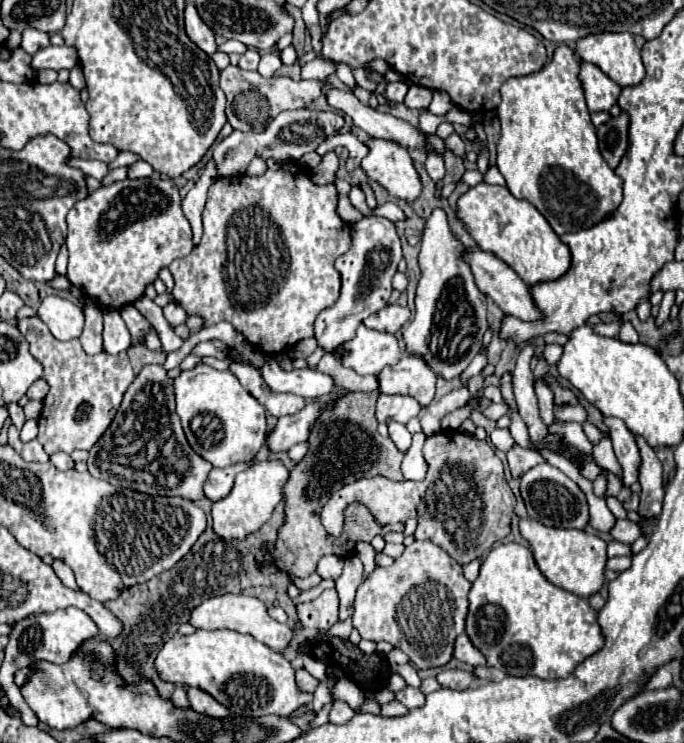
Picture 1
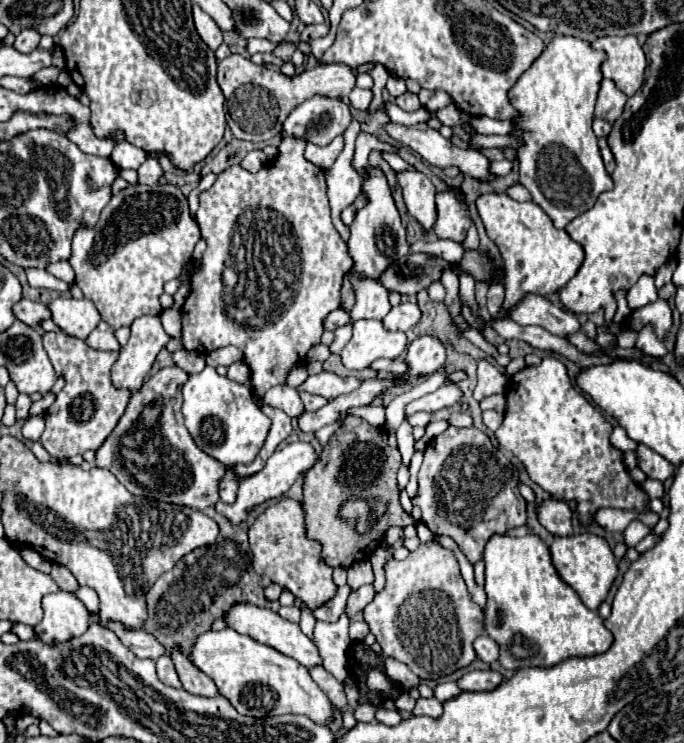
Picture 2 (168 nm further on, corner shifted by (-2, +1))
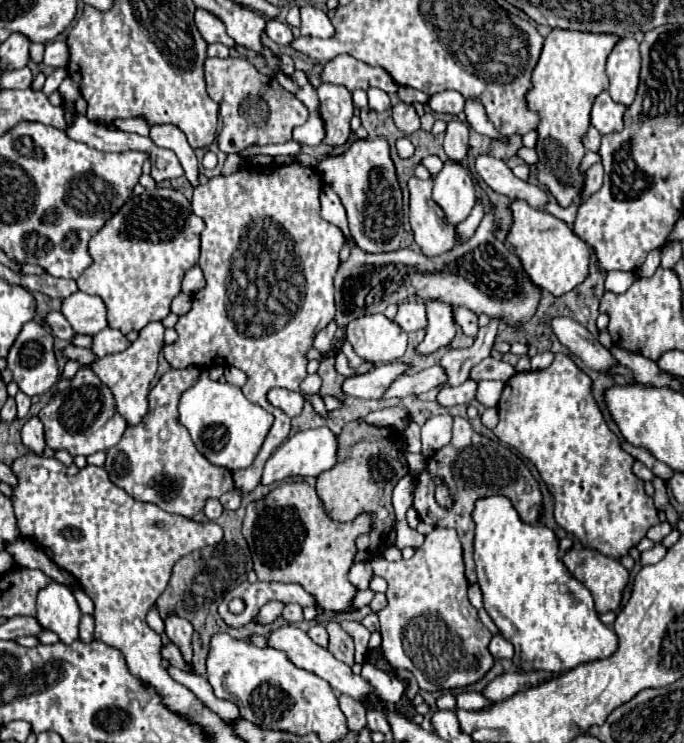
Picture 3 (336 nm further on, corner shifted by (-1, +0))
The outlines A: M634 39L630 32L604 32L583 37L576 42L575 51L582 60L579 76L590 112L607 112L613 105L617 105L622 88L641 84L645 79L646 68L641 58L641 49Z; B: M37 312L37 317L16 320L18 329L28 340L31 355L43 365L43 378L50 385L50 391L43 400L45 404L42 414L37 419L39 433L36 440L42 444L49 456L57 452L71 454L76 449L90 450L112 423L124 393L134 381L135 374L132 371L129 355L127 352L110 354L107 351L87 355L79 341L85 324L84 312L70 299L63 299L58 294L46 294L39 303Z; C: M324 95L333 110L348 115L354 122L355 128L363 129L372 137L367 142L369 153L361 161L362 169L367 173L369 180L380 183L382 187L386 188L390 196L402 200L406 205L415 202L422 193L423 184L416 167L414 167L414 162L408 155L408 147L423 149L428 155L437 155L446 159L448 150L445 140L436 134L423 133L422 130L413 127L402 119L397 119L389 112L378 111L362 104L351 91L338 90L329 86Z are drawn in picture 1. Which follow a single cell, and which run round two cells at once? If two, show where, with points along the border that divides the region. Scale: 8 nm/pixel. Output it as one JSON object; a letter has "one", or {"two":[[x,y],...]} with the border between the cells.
{"A":{"two":[[582,60],[595,64],[622,87]]},"B":{"two":[[37,317],[59,340],[78,338]]},"C":{"two":[[372,138],[392,140],[407,150]]}}

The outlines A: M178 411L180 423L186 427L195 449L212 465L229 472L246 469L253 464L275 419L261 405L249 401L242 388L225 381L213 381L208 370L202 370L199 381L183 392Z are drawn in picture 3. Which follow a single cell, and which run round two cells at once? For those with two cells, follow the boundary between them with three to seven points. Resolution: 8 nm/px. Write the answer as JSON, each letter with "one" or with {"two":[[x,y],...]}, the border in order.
{"A":"one"}

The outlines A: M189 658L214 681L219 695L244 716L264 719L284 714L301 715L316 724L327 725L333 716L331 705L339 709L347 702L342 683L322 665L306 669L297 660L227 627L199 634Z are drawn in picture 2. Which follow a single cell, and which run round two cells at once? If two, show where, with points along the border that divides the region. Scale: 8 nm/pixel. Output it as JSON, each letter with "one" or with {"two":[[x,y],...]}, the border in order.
{"A":{"two":[[309,669],[309,676],[323,691],[331,704]]}}

